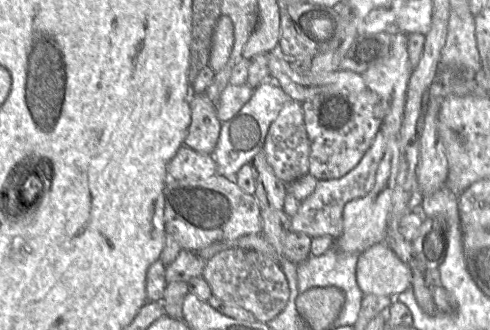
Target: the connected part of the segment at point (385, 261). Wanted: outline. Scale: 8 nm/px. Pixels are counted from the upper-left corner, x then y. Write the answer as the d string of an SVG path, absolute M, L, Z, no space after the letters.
M379 242L361 253L356 266L356 281L364 295L389 296L395 298L398 294L411 288L411 269L384 243Z

